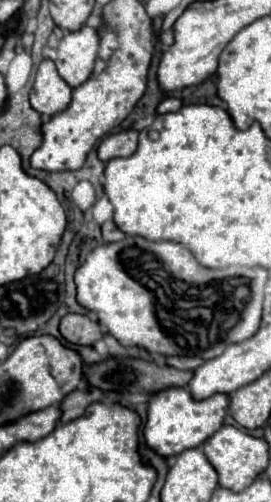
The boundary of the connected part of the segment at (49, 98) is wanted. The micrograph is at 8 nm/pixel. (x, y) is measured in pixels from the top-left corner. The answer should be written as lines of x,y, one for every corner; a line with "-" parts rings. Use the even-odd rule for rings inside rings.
42,60
30,92
30,104
44,116
64,112
72,102
72,88
60,78
52,60

